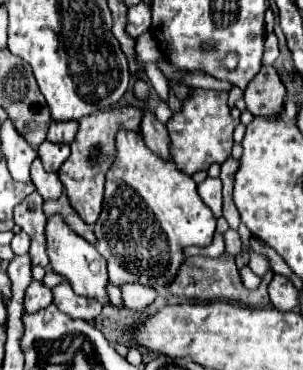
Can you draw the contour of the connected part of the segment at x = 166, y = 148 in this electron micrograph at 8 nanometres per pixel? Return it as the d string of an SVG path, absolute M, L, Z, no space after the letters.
M144 110L144 118L140 122L140 132L142 138L146 142L146 146L156 152L158 156L170 160L170 138L168 138L168 130L162 122L156 120L154 112Z

